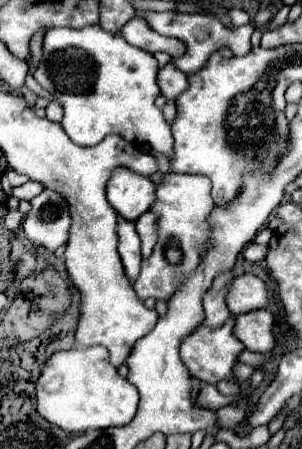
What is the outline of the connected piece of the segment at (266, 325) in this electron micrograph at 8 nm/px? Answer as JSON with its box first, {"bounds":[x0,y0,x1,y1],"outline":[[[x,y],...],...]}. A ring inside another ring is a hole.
{"bounds":[233,308,275,352],"outline":[[[265,308],[251,310],[235,316],[233,334],[245,344],[251,352],[269,352],[275,346],[273,338],[273,314]]]}

